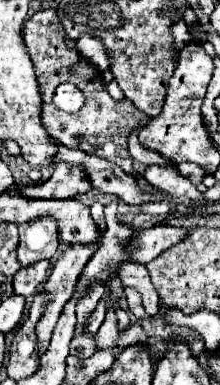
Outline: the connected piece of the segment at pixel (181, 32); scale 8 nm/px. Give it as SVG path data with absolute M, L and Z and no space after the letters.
M184 20L178 22L178 24L174 24L172 36L174 36L174 48L178 48L178 50L182 50L182 48L192 40L192 38L190 38L190 32L188 32L188 28L186 28L186 24L184 24Z

